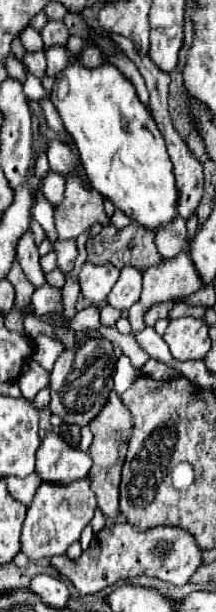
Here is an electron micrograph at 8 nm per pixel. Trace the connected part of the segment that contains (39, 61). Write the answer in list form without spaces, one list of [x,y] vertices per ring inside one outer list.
[[[44,51],[40,53],[24,53],[24,63],[26,67],[30,69],[30,73],[38,79],[44,77],[46,73],[46,57],[44,57]]]

